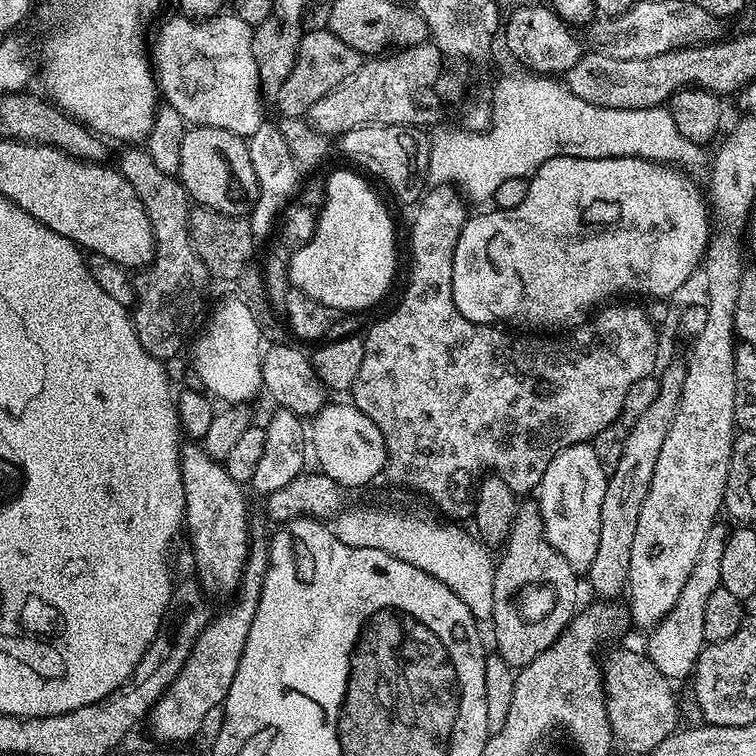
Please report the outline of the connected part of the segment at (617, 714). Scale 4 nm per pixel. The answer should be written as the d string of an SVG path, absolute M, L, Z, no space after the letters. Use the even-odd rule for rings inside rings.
M632 648L607 649L602 660L604 674L604 697L606 698L606 714L610 718L610 730L613 741L620 744L628 752L646 754L658 746L658 742L666 742L672 733L677 731L680 720L680 704L676 701L673 681L650 662L643 652L635 652Z

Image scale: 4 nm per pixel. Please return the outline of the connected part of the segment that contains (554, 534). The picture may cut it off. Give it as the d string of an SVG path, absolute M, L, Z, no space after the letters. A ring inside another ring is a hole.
M591 443L575 444L559 452L540 479L538 503L544 536L578 574L587 573L590 562L594 562L594 554L598 554L602 497L607 485L608 472L602 462L598 462L598 454L594 454Z

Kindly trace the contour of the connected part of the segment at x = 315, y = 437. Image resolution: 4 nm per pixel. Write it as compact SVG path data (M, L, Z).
M325 403L324 409L310 420L310 448L316 451L319 471L325 472L334 482L343 485L346 490L360 488L368 484L376 475L385 471L388 462L386 442L382 430L362 414L355 404Z

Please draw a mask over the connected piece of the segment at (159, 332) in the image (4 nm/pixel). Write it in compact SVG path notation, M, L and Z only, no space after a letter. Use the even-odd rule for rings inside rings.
M143 147L125 148L128 149L120 156L118 171L126 178L126 182L130 182L130 186L134 186L134 190L138 190L138 198L142 198L142 206L146 206L146 214L156 239L156 252L151 264L135 273L136 302L130 315L136 326L138 342L142 342L142 346L155 360L163 362L185 351L184 343L188 335L189 340L193 335L192 327L204 308L210 273L190 238L188 191L176 176L158 170Z

